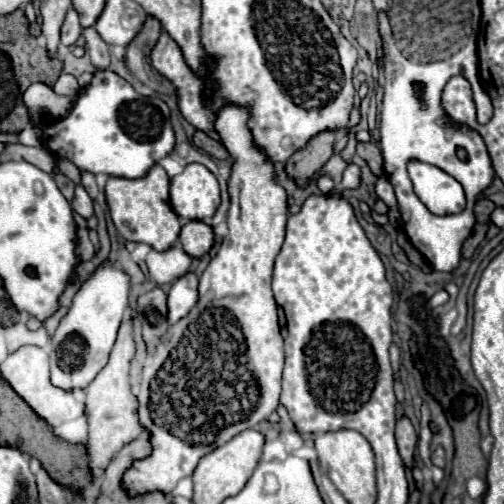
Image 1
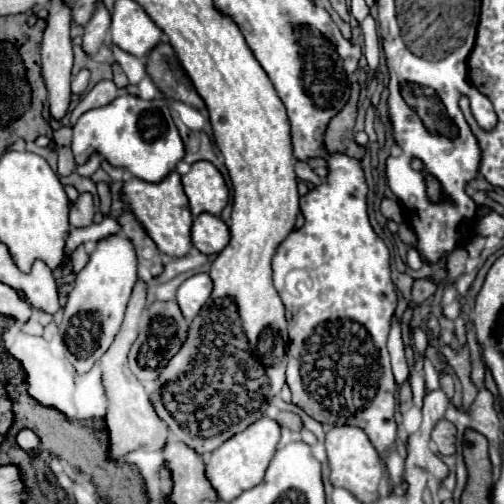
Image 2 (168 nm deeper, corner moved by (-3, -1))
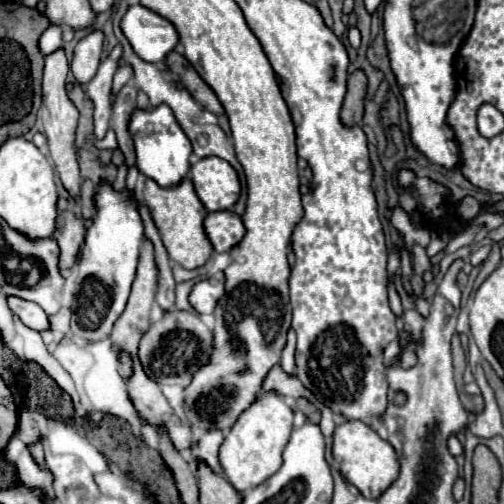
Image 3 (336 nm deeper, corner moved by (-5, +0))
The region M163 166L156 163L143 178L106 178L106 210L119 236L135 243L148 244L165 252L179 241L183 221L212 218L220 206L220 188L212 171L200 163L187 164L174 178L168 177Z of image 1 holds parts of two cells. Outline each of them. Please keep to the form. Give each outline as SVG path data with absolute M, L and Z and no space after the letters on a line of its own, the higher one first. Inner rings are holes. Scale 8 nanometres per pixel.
M156 163L143 178L106 178L106 210L116 226L119 236L135 243L148 244L158 252L165 252L179 241L183 221L172 208L170 201L170 181L163 166Z
M200 163L187 164L183 171L170 181L170 201L172 208L182 221L201 220L212 218L220 206L220 188L218 180L212 171Z

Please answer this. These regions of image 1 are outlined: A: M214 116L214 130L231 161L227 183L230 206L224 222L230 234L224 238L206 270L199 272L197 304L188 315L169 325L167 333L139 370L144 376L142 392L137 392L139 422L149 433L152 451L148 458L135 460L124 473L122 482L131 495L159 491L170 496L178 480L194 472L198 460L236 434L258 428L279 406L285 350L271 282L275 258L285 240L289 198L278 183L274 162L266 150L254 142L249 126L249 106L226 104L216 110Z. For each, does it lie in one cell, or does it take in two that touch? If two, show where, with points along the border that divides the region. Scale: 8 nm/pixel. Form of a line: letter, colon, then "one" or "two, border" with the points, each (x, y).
A: one

